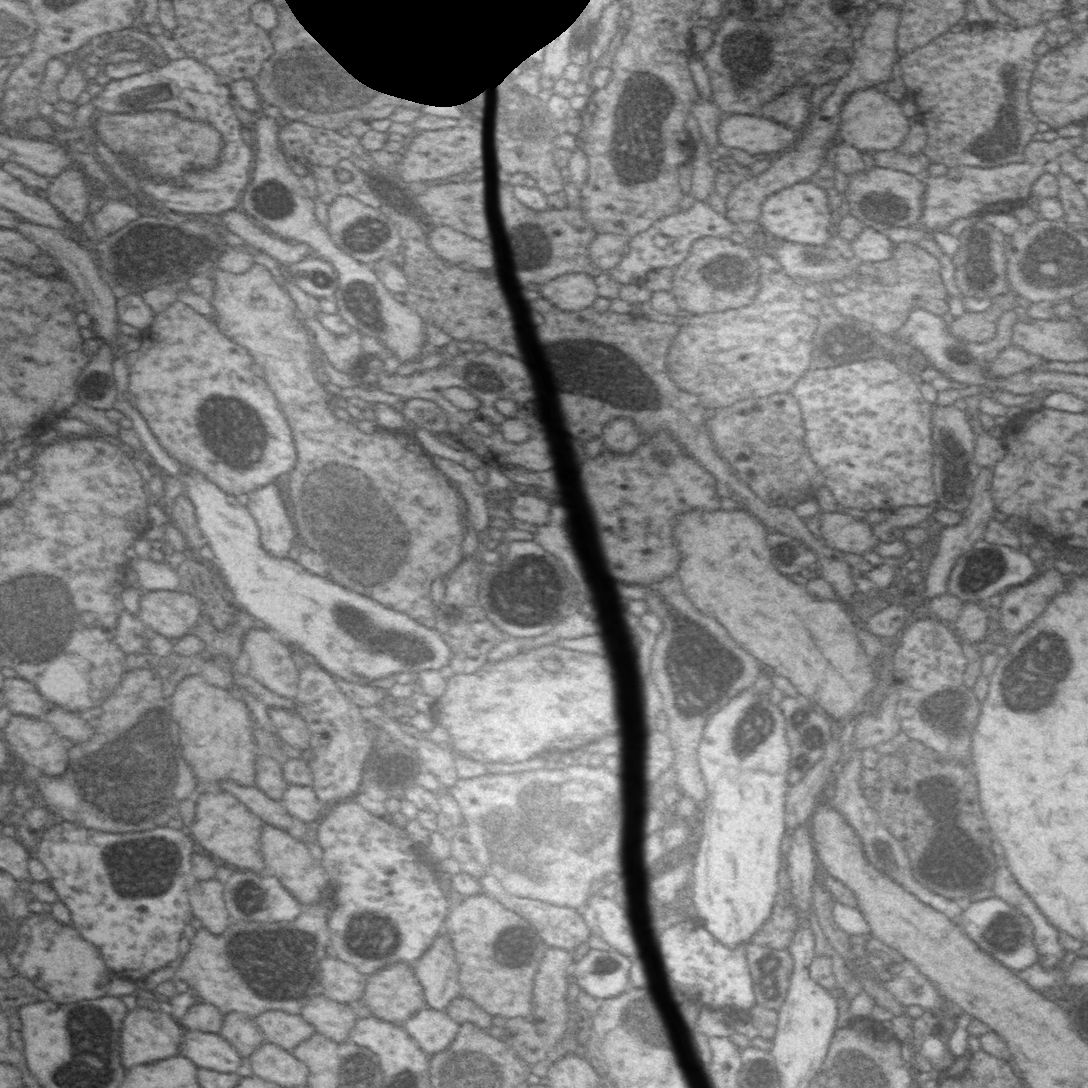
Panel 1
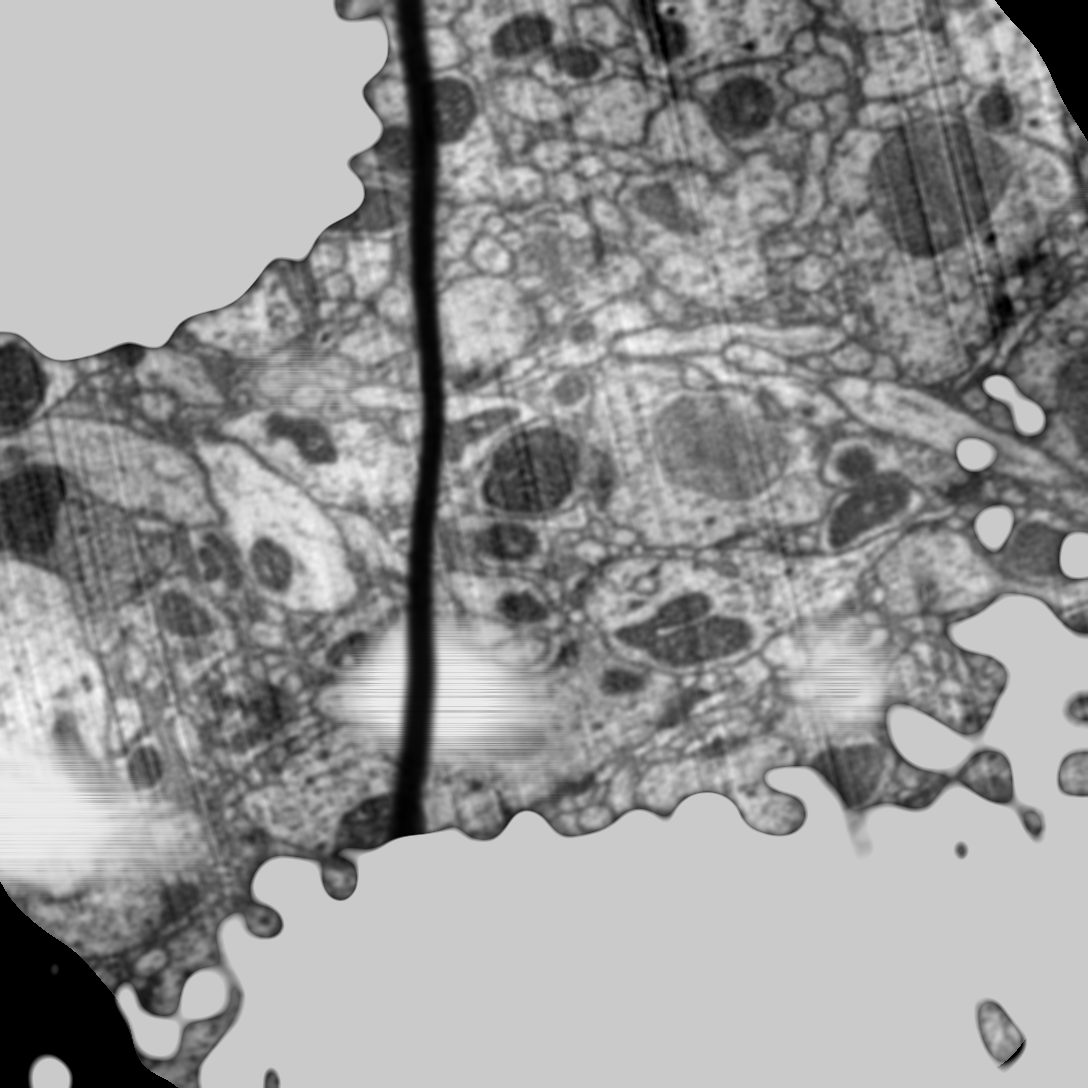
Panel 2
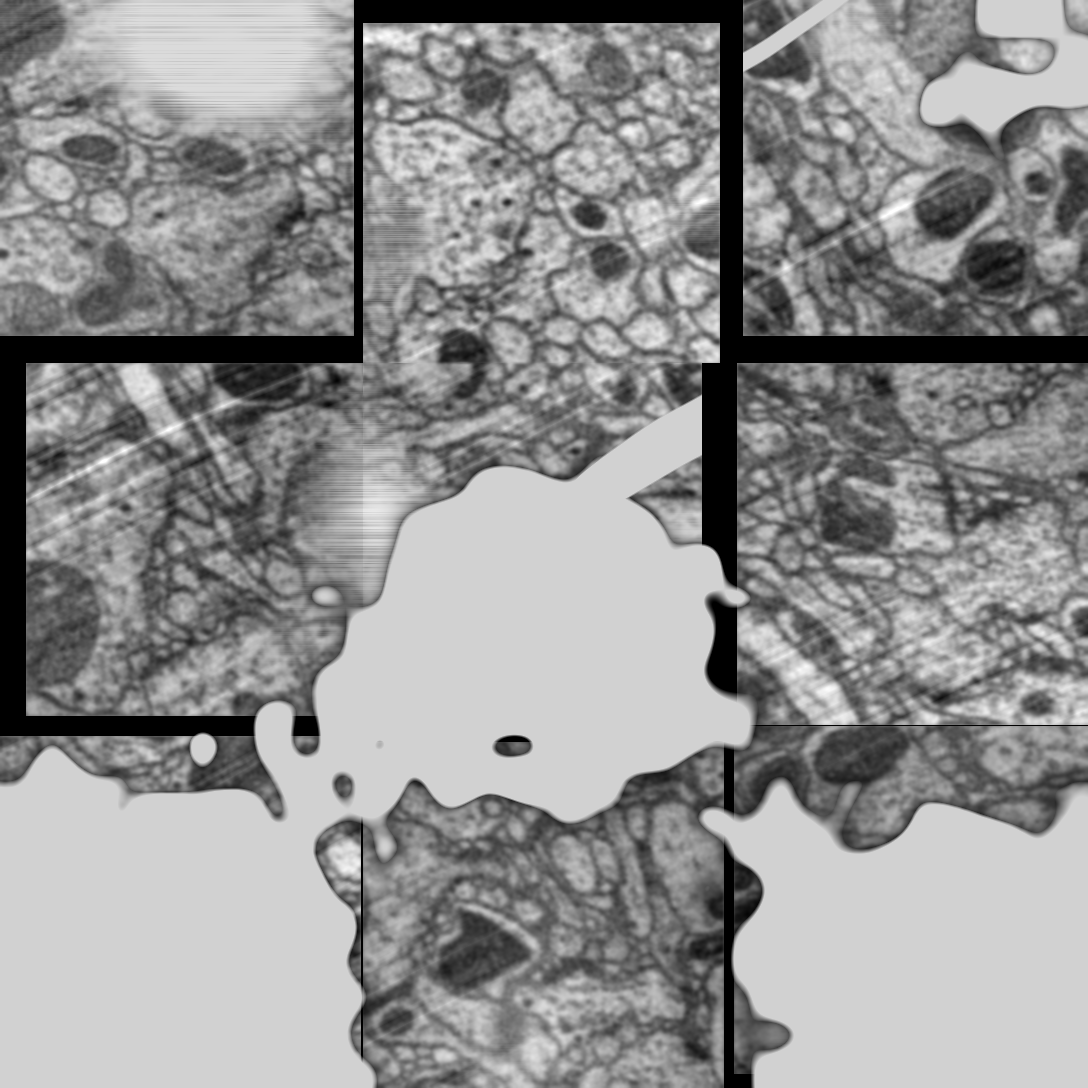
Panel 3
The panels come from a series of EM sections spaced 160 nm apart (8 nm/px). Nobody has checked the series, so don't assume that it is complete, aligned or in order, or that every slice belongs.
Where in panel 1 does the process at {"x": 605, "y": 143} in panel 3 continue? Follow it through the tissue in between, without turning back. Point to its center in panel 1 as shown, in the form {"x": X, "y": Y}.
{"x": 225, "y": 828}

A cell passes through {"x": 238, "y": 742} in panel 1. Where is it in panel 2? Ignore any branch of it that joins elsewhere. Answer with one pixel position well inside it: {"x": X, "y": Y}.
{"x": 679, "y": 129}

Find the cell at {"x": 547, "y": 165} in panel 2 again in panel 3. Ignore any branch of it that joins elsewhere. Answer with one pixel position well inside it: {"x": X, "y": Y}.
{"x": 675, "y": 153}

